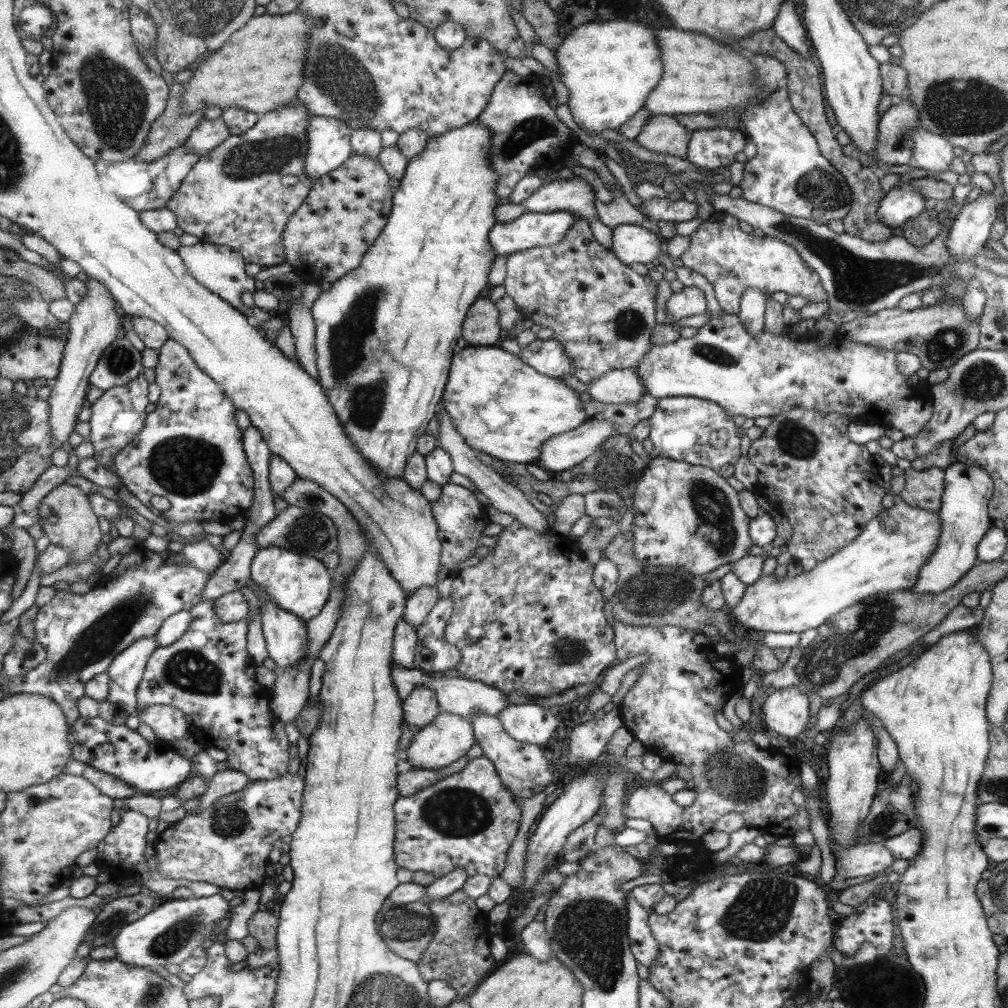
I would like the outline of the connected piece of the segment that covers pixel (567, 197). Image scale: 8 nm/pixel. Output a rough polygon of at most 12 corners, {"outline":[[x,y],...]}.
{"outline":[[579,176],[545,181],[520,205],[530,213],[577,213],[611,248],[594,191]]}

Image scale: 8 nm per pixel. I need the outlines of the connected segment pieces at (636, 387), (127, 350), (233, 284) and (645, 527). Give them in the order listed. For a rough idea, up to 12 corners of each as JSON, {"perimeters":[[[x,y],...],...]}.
{"perimeters":[[[617,369],[588,384],[602,404],[634,404],[645,394],[635,369]],[[125,337],[109,346],[90,378],[103,391],[141,372],[141,354]],[[198,242],[177,250],[197,283],[237,310],[253,293],[241,253]],[[647,458],[633,559],[705,576],[765,549],[706,466]]]}

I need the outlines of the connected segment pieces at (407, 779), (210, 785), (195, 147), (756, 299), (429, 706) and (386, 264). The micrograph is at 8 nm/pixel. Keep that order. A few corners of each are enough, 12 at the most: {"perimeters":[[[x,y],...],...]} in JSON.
{"perimeters":[[[462,757],[435,771],[411,768],[396,777],[398,797],[415,795],[439,779],[459,773]],[[227,769],[207,779],[205,793],[191,814],[208,808],[227,794],[240,792],[250,781]],[[221,116],[203,119],[183,145],[200,157],[229,134]],[[745,289],[738,318],[749,335],[764,330],[767,296]],[[417,686],[402,702],[407,727],[437,717],[435,692]],[[476,121],[408,160],[310,309],[317,380],[385,478],[495,257]]]}

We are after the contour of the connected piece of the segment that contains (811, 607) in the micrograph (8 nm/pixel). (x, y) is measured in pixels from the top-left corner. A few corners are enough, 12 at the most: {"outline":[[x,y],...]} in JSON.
{"outline":[[899,496],[811,570],[746,585],[729,608],[759,632],[816,629],[909,590],[941,536]]}

